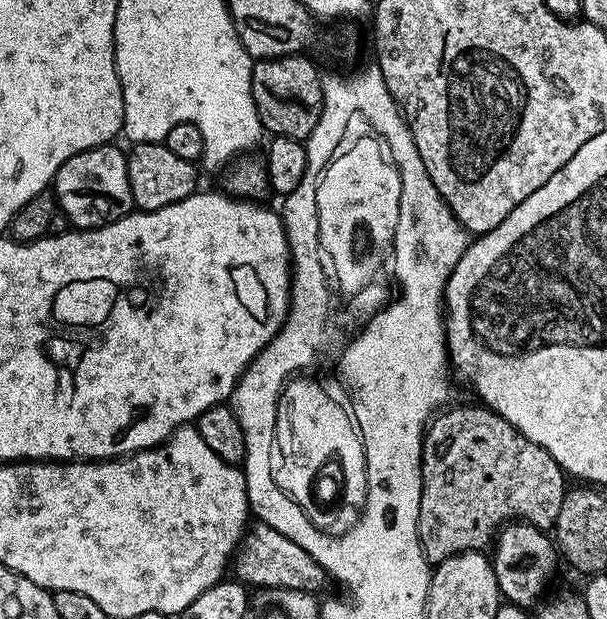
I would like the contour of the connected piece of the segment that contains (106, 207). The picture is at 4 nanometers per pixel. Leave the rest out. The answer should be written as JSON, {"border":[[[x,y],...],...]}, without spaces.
{"border":[[[113,142],[76,153],[56,169],[52,194],[57,210],[69,220],[71,228],[91,231],[124,218],[135,210],[132,185],[128,183],[127,152]]]}

